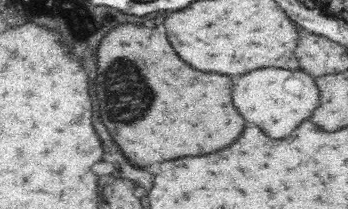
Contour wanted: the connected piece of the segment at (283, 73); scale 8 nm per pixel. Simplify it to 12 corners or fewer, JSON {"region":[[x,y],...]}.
{"region":[[259,68],[233,78],[233,102],[273,138],[320,103],[313,75]]}

